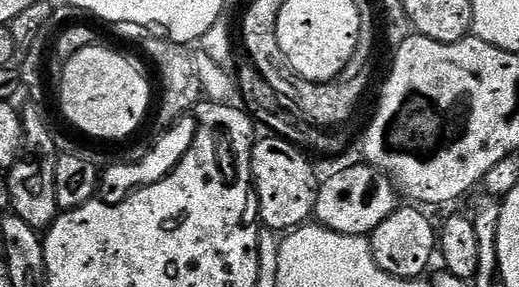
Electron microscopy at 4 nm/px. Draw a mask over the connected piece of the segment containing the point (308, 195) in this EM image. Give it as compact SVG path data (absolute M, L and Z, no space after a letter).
M260 138L251 148L253 195L257 200L257 207L259 203L258 222L264 228L267 226L275 231L290 233L312 218L317 178L315 179L315 171L311 168L312 160L300 148L293 146L288 139L266 138Z

